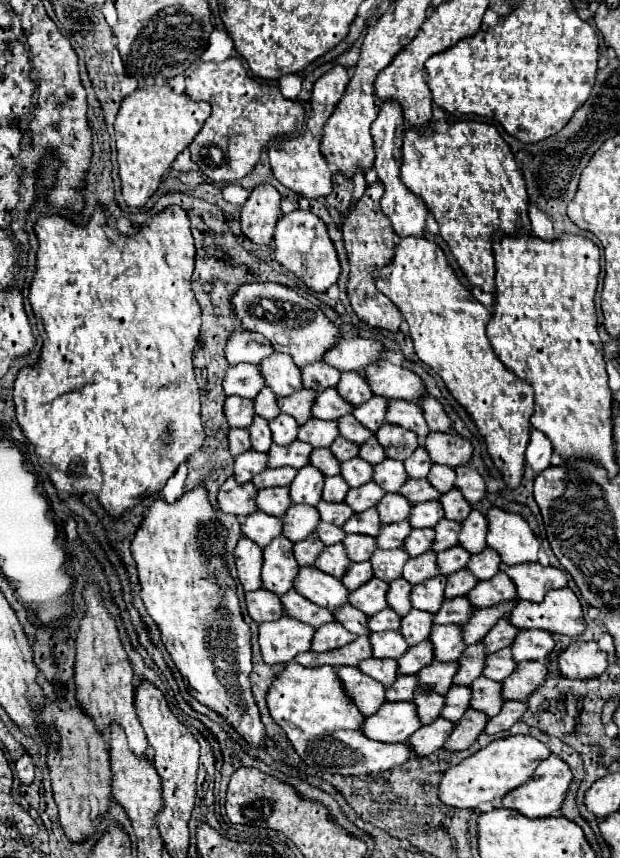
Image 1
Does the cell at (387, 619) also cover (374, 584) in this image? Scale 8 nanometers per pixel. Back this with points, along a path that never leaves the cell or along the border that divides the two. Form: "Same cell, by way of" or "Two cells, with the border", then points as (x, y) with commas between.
Two cells, with the border (368, 617), (372, 617), (372, 614), (380, 613), (381, 611), (383, 611), (383, 609), (389, 608)

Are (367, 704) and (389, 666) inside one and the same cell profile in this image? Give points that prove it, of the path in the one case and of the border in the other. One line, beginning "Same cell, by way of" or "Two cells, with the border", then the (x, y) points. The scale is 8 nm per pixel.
Two cells, with the border (359, 666), (360, 672), (366, 673), (369, 677), (376, 679), (380, 684), (383, 684), (386, 688)

